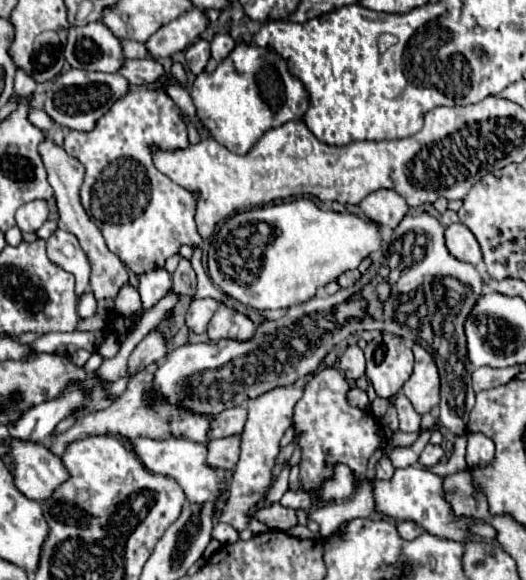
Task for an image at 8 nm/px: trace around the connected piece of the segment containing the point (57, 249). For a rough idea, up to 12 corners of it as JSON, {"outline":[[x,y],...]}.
{"outline":[[58,228],[48,240],[52,264],[90,288],[90,264],[76,236]]}

